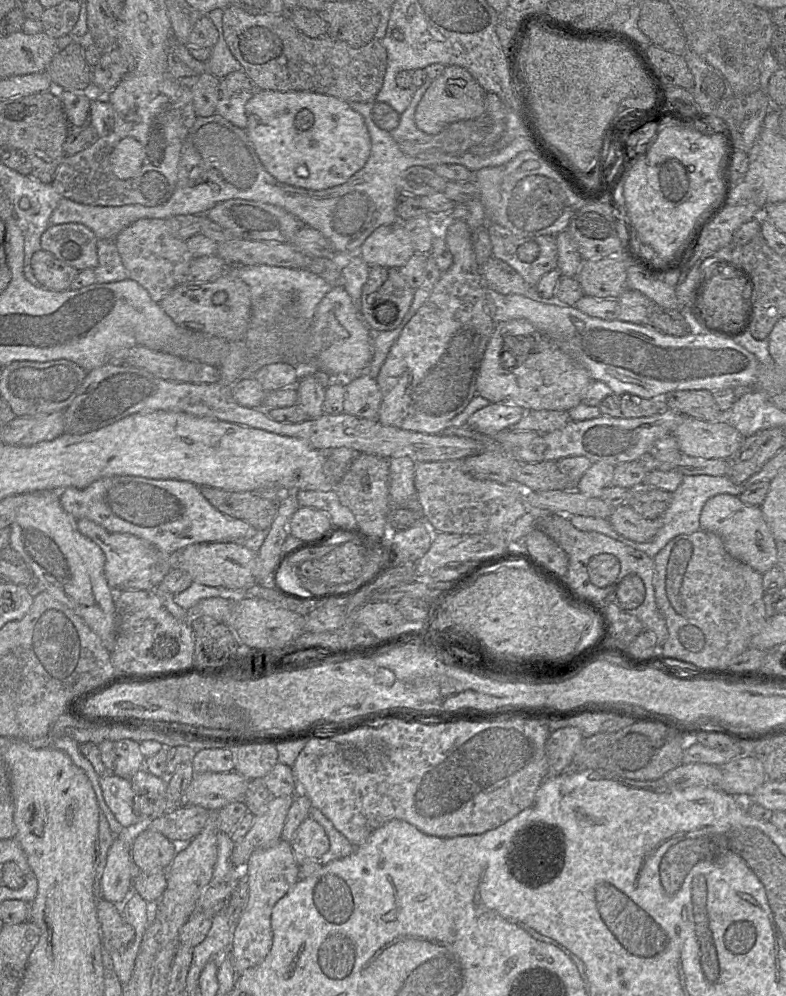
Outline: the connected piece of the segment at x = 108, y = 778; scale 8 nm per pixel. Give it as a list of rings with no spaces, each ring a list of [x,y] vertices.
[[[106,773],[99,776],[99,784],[105,803],[125,829],[137,830],[143,827],[138,826],[138,817],[133,811],[135,793],[129,778]]]

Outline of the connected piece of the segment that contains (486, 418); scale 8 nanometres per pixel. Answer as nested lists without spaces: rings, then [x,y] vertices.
[[[489,403],[473,413],[464,426],[475,432],[495,434],[514,427],[524,412],[524,409],[513,404]]]

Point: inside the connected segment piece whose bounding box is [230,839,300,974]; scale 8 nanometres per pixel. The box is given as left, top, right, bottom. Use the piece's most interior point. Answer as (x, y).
(270, 873)

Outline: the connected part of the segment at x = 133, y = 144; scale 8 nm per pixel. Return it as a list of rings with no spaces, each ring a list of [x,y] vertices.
[[[133,137],[120,140],[110,154],[113,173],[122,180],[132,178],[140,170],[145,151],[143,146]]]

